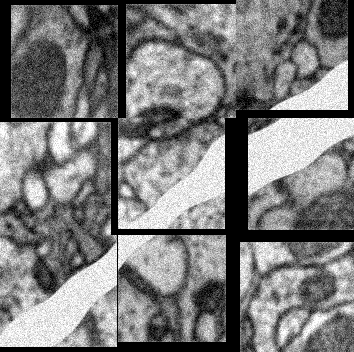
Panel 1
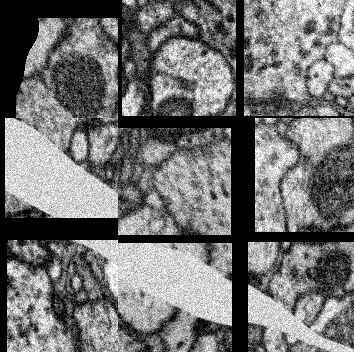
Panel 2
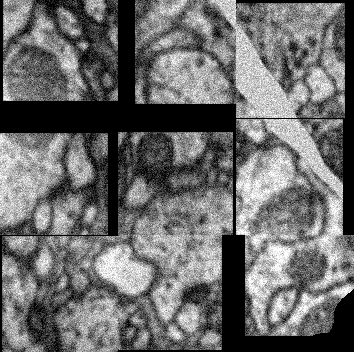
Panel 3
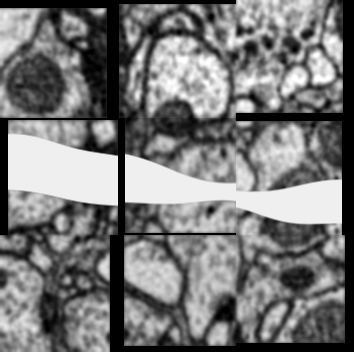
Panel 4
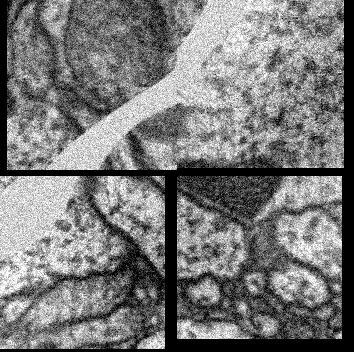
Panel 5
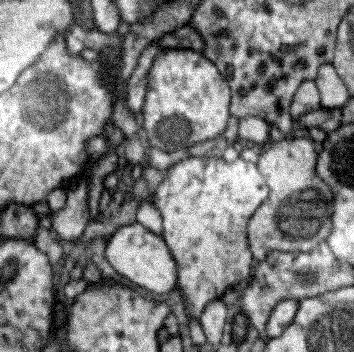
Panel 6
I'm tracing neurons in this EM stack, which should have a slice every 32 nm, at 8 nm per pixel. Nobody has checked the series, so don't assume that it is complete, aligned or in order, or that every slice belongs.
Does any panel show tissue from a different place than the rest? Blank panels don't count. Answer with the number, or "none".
5

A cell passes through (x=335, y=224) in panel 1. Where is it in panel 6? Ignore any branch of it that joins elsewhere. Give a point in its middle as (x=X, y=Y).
(x=297, y=216)

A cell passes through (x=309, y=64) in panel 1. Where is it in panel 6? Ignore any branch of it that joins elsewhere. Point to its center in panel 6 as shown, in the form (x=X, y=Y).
(x=334, y=93)

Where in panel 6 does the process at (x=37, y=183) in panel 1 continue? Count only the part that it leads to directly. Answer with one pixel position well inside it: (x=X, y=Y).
(x=57, y=201)

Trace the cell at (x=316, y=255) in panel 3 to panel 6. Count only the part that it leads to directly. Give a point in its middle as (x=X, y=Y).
(x=283, y=275)

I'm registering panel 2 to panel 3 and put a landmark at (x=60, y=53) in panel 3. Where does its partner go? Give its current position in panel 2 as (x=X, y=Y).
(x=102, y=61)

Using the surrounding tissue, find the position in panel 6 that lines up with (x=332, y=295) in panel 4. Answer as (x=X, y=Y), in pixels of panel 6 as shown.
(x=342, y=296)

